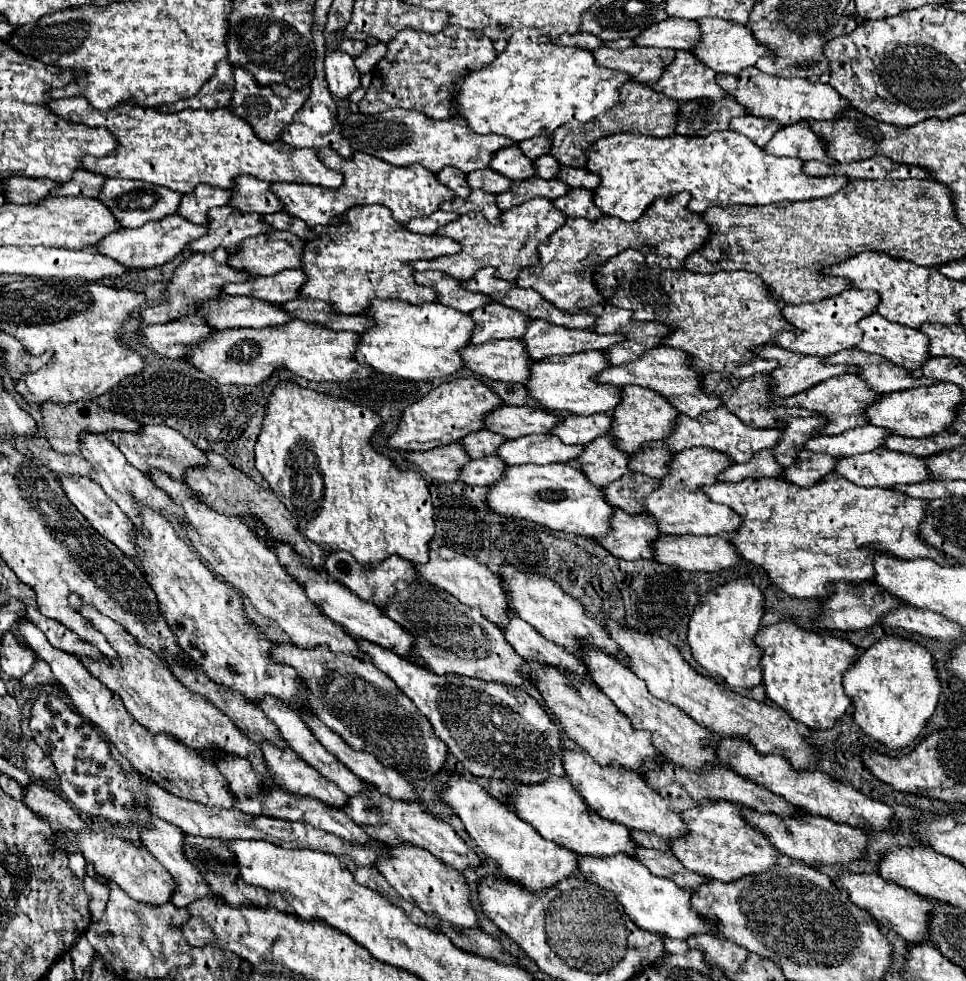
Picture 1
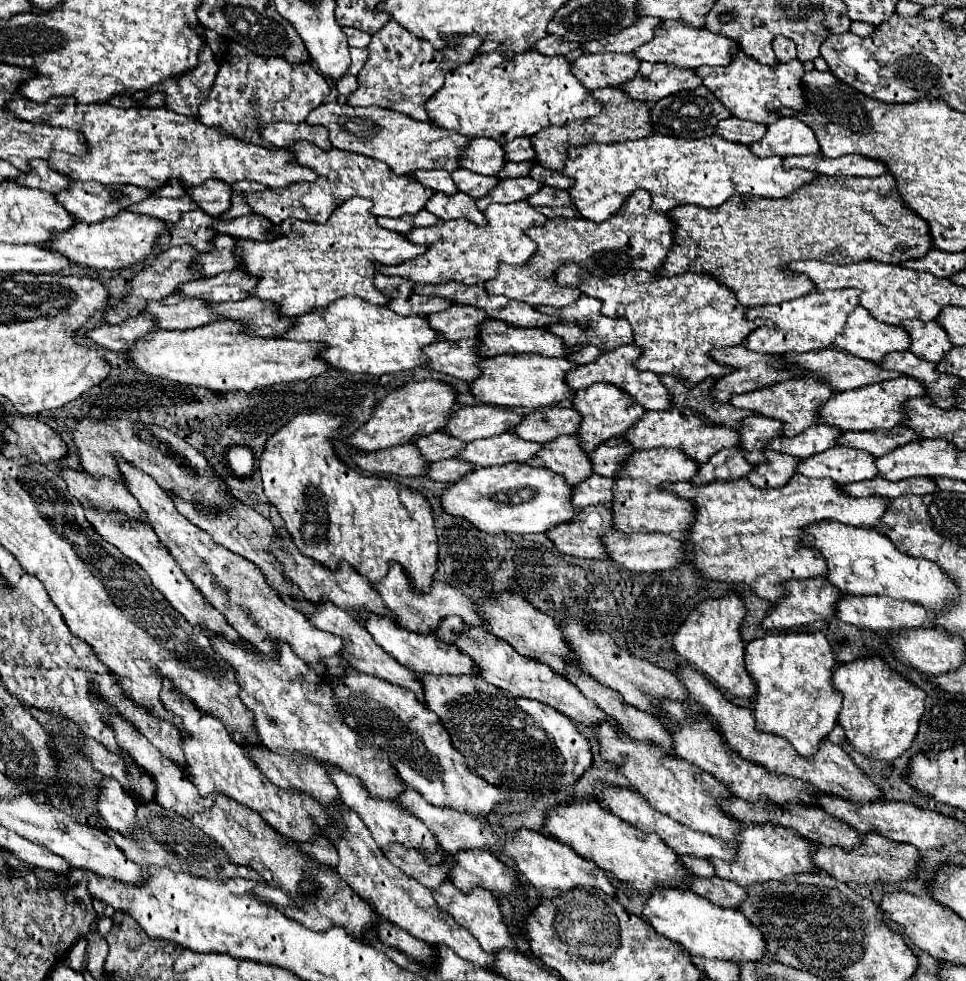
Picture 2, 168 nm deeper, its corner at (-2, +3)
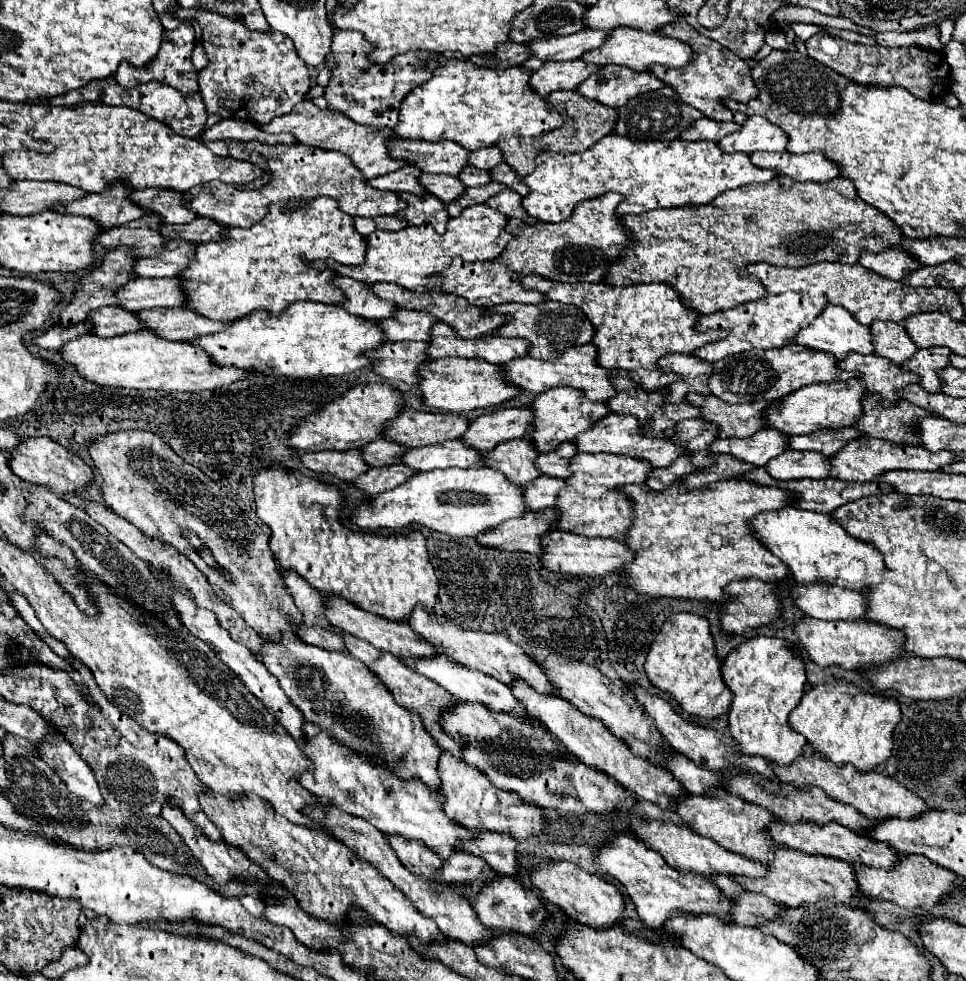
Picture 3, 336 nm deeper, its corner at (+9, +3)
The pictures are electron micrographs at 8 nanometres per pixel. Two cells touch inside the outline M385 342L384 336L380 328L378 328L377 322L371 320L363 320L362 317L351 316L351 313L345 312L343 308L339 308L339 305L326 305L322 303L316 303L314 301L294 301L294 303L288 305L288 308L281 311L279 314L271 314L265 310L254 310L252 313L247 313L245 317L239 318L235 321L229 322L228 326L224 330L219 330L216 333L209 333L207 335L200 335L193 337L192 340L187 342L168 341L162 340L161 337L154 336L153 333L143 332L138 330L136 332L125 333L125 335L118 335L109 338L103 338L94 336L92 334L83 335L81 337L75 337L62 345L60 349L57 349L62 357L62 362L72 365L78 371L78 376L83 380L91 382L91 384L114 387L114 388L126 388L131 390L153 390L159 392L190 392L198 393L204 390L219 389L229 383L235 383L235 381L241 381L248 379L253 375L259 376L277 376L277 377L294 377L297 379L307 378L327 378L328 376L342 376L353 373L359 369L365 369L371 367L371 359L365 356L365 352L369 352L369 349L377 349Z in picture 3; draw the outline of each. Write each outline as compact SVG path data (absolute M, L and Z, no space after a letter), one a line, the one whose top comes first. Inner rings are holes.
M294 301L279 314L254 310L245 317L229 322L224 330L187 340L203 349L212 362L259 376L294 377L297 379L342 376L371 367L365 356L385 342L377 322L351 316L339 305L314 301Z
M141 329L109 338L92 334L75 337L57 351L62 362L76 368L79 377L105 387L192 394L219 389L254 375L231 367L219 367L199 347L189 345L188 342L162 340Z

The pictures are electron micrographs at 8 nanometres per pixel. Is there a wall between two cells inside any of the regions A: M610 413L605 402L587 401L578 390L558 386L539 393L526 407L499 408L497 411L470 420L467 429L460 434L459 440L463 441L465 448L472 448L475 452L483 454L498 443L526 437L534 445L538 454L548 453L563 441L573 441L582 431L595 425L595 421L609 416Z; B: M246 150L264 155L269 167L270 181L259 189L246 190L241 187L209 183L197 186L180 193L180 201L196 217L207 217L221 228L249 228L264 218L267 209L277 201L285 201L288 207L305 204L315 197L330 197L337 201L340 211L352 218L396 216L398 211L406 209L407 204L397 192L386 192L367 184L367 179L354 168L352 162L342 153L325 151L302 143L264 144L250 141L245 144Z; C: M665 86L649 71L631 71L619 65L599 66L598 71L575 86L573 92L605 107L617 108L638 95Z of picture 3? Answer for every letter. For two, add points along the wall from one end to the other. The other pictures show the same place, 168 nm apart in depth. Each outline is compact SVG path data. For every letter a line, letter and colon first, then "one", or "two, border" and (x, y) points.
A: two, border (526, 406), (533, 415), (531, 425), (526, 431), (526, 436)
B: one
C: one

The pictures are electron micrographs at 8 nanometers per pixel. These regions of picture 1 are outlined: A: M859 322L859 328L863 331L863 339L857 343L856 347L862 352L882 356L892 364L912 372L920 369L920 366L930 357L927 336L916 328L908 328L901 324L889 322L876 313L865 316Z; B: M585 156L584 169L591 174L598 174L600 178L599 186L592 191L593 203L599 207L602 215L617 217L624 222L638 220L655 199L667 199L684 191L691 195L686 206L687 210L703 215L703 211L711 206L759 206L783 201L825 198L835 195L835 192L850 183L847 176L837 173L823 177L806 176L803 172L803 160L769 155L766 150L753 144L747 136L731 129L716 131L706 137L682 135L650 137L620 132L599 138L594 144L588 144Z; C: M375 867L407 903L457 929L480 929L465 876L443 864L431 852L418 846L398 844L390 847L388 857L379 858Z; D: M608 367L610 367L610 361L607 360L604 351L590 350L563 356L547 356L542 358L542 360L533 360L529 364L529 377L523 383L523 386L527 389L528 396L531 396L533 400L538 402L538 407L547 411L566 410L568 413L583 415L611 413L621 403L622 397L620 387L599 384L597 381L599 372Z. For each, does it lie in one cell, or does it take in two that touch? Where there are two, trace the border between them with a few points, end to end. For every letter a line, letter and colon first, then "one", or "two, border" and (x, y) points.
A: one
B: one
C: one
D: one

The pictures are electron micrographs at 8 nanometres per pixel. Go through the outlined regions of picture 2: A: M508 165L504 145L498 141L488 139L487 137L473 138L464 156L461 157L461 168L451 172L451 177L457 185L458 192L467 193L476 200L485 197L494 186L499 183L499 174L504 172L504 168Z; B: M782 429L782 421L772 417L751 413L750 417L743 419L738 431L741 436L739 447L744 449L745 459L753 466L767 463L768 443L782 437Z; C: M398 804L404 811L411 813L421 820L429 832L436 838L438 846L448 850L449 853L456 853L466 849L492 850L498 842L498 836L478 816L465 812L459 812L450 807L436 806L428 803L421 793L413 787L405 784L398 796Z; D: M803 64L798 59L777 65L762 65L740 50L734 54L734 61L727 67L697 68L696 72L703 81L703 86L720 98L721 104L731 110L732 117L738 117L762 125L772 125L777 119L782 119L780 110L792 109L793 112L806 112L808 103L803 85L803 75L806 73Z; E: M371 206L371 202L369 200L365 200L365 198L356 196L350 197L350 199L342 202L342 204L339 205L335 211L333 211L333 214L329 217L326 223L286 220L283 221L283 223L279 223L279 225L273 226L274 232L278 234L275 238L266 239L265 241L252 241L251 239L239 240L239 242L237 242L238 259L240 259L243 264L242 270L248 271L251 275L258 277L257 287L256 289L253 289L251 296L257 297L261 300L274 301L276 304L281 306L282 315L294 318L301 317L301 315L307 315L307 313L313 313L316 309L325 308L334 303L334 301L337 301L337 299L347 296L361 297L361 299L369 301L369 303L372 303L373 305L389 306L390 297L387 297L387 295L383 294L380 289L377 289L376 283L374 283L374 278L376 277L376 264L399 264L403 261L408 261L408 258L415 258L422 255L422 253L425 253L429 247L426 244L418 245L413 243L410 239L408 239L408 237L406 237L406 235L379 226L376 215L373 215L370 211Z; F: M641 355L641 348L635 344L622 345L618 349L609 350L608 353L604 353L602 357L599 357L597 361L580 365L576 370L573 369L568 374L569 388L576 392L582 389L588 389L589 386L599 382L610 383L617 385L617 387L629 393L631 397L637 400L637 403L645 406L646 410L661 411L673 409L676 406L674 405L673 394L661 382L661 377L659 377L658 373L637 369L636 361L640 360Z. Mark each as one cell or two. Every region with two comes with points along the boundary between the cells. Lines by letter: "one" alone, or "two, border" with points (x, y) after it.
A: two, border (461, 168), (468, 168), (481, 174), (498, 176)
B: one
C: one
D: one
E: one
F: one

